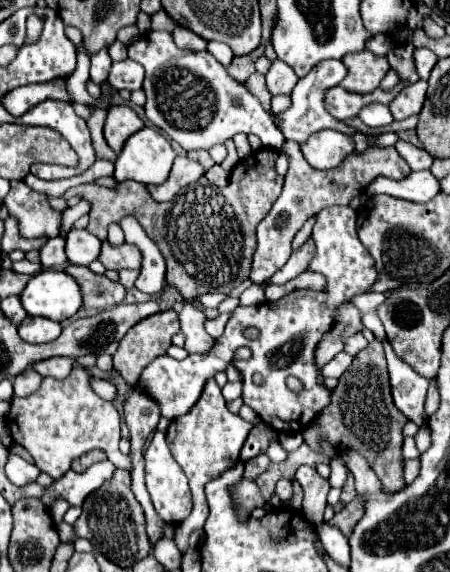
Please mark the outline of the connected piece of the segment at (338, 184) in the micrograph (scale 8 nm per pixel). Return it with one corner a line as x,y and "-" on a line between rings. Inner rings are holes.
286,140
278,152
284,152
288,156
290,168
288,168
280,198
274,202
274,206
266,214
266,218
258,224
258,248
256,248
254,264
252,264
252,272
250,272
250,280
256,284
262,284
264,280
268,280
274,272
278,272
288,262
288,258
292,254
292,248
290,248
292,238
296,236
296,232
304,226
304,222
310,216
314,216
316,212
320,212
326,206
350,204
350,200
360,196
366,190
366,186
372,180
376,180
378,176
400,180
412,172
408,162
396,152
396,148
370,146
362,154
352,152
340,166
336,166
332,170
312,168
306,162
306,158
300,154
298,144
292,140

